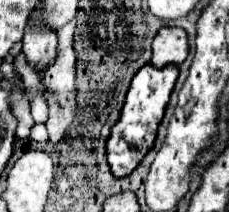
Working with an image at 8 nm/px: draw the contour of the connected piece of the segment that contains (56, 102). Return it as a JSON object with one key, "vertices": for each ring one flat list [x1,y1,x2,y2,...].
{"vertices":[[76,18,72,22,68,22,64,28,60,28,58,32,58,54,56,60,52,62,52,66,46,68,46,74,42,78,44,86,46,86,46,102,48,102,48,120,46,120,46,130,50,134,50,140,62,140,66,136,68,126,74,120,74,108,76,108,76,100,74,100,74,92,76,92,76,52,72,48,72,36,74,36,74,26,76,26]]}

